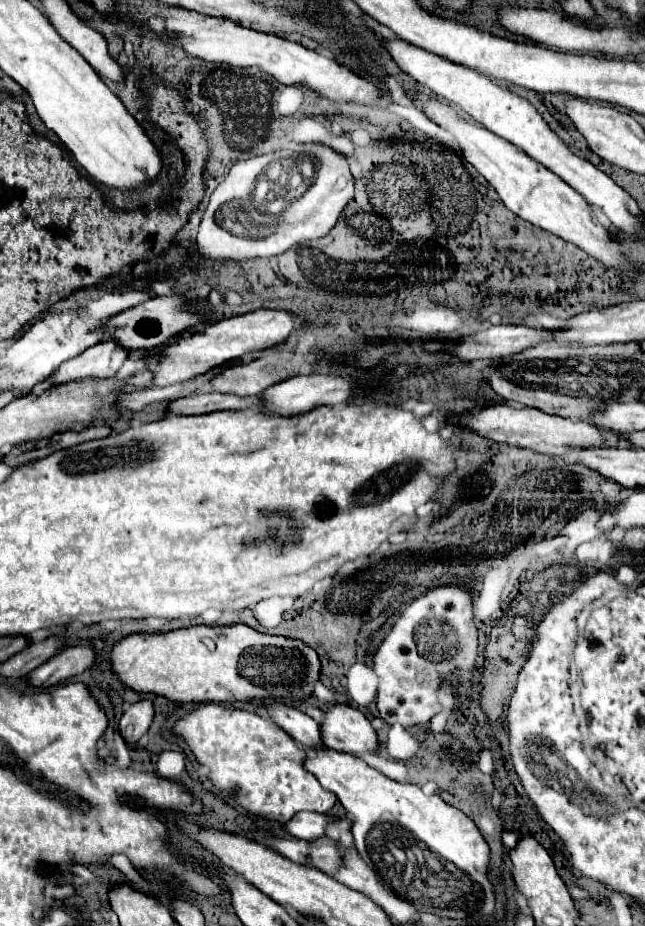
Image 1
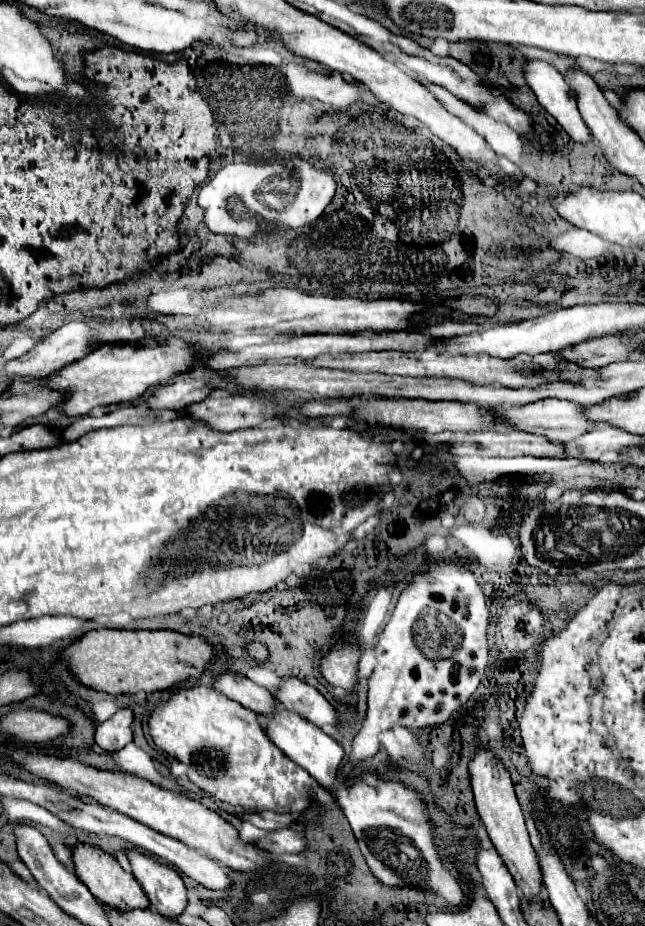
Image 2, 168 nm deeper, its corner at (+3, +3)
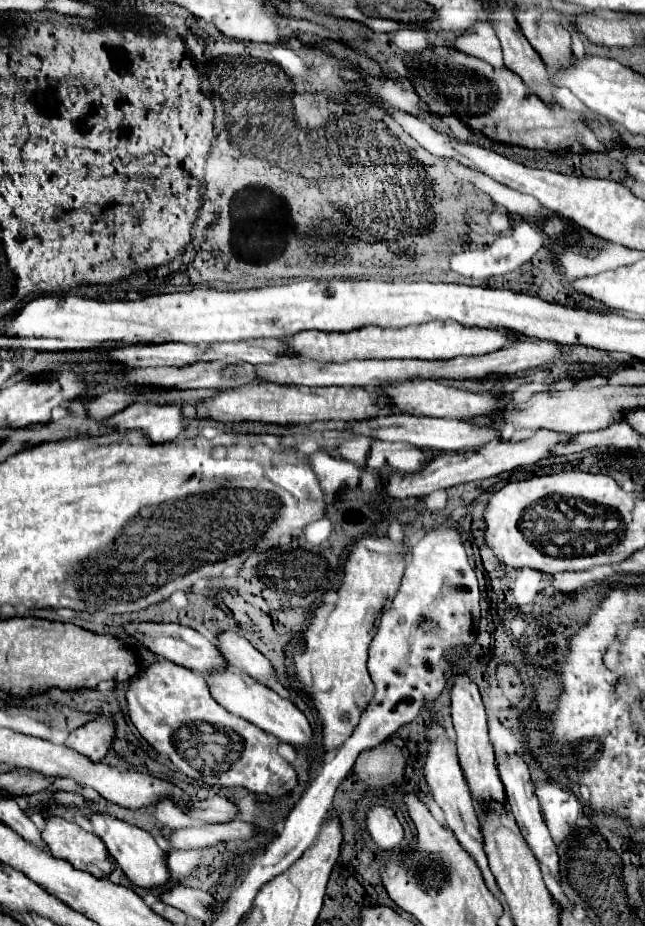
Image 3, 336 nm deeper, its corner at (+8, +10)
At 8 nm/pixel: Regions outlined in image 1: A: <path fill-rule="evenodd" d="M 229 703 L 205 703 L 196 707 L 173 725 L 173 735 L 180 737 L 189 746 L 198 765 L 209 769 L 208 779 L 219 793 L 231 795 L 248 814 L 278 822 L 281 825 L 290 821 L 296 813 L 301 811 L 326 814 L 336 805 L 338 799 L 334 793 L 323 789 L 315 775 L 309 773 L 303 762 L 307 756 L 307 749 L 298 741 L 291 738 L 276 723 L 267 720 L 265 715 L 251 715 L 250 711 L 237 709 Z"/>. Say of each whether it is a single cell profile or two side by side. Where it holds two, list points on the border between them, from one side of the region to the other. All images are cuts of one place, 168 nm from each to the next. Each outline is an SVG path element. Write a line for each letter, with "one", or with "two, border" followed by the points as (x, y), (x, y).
A: one

